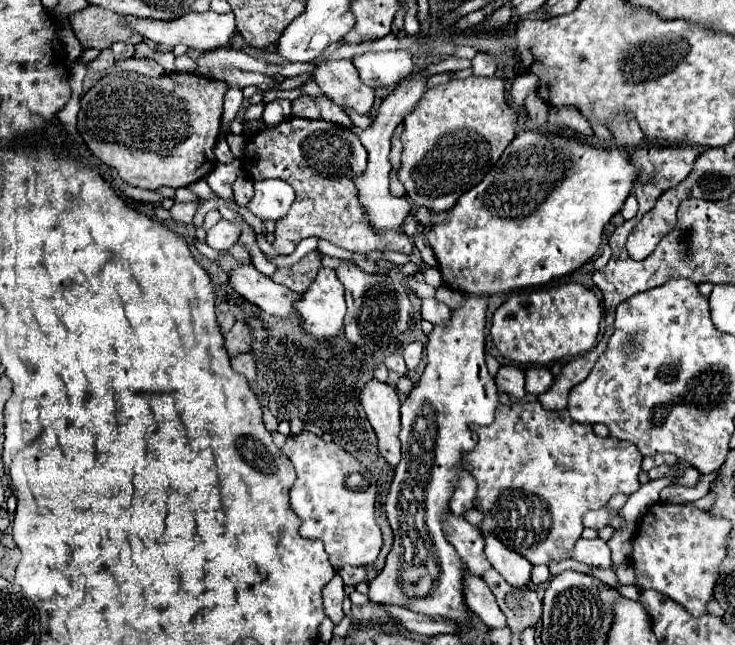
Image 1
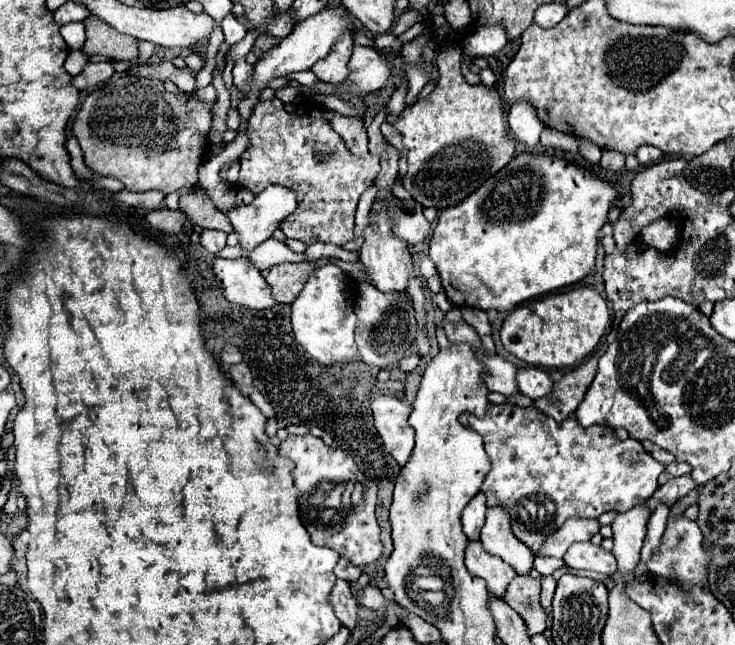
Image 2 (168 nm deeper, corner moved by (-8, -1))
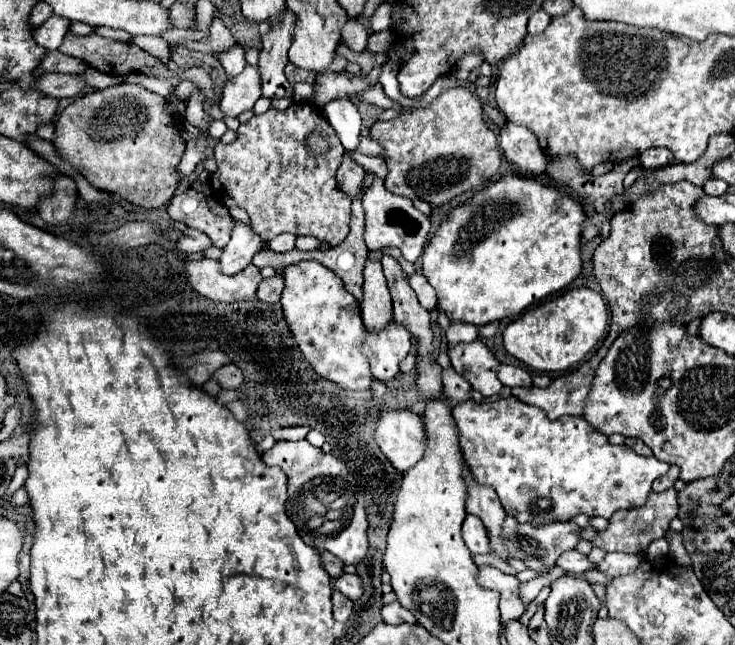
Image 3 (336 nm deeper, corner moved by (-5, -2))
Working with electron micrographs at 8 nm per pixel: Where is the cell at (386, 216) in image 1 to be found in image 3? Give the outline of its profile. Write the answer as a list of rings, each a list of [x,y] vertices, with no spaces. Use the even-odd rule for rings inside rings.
[[[367,260],[363,300],[361,300],[361,320],[367,330],[383,330],[393,320],[391,294],[387,290],[387,280],[383,278],[383,268],[379,262]]]

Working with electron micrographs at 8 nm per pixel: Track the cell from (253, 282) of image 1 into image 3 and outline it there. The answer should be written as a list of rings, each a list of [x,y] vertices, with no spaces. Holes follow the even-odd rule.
[[[217,260],[187,262],[185,274],[197,294],[215,302],[255,300],[255,290],[261,282],[259,268],[247,266],[243,272],[227,276],[221,274]]]

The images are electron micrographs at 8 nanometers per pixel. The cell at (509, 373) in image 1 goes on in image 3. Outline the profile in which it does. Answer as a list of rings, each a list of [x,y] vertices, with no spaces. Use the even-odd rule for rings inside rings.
[[[475,340],[469,344],[457,344],[449,348],[449,358],[453,364],[453,370],[467,378],[473,390],[481,392],[485,398],[495,396],[501,392],[503,384],[497,378],[497,366],[499,360],[489,352],[489,348]]]

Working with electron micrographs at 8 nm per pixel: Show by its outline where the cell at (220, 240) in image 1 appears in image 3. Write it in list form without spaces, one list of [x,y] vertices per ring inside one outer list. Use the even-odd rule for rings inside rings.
[[[187,228],[183,232],[183,236],[177,240],[177,250],[189,254],[189,252],[203,252],[205,248],[211,246],[211,240],[207,238],[207,234],[195,230],[195,228]]]

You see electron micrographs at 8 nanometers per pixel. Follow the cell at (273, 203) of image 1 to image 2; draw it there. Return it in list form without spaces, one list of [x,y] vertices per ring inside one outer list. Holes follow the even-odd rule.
[[[268,185],[250,205],[236,207],[226,215],[230,217],[234,231],[240,235],[240,245],[244,249],[254,249],[272,237],[282,219],[294,213],[296,205],[294,189],[286,189],[286,185]]]

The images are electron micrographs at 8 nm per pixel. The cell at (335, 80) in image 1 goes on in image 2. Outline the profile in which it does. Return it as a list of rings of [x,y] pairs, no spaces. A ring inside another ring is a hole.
[[[346,35],[342,41],[338,41],[338,45],[334,45],[334,49],[330,49],[328,57],[320,59],[314,65],[314,73],[320,81],[332,83],[332,85],[342,85],[348,81],[350,75],[350,55],[352,55],[352,35]]]

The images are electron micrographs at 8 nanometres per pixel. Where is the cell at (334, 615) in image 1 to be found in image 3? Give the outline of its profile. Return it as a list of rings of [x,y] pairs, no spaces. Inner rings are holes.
[[[333,592],[331,596],[331,602],[333,602],[333,618],[339,620],[339,622],[347,622],[351,610],[353,610],[353,602],[349,598],[345,598],[341,592]]]

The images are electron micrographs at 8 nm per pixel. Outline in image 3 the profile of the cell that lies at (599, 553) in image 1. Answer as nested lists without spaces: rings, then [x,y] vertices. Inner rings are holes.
[[[567,550],[567,552],[563,552],[563,554],[557,558],[555,564],[557,564],[559,568],[563,568],[565,572],[571,572],[571,574],[581,574],[581,572],[585,572],[585,570],[595,568],[595,564],[591,564],[591,562],[587,560],[587,556],[579,554],[577,550]]]

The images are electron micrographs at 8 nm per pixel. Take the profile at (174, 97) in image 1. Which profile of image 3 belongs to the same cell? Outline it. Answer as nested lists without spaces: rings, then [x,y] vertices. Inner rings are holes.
[[[123,82],[77,98],[59,114],[51,142],[91,186],[117,194],[133,206],[159,208],[173,198],[179,184],[175,166],[185,150],[181,124],[165,110],[163,96],[137,84]]]

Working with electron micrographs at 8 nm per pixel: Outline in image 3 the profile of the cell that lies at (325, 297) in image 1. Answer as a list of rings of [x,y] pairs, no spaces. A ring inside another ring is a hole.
[[[299,262],[283,270],[285,288],[281,306],[293,338],[313,370],[343,390],[369,390],[373,376],[361,352],[365,326],[359,318],[359,302],[345,290],[339,276],[319,262]]]

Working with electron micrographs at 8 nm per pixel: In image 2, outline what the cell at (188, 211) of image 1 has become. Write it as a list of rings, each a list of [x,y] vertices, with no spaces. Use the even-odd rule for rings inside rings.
[[[158,209],[158,211],[150,211],[146,215],[146,221],[154,229],[160,229],[162,233],[180,233],[182,225],[186,223],[186,215],[180,209],[176,209],[176,211]]]

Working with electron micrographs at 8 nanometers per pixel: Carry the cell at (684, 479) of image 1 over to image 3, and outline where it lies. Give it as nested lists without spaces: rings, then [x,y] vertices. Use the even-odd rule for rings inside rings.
[[[673,488],[665,492],[651,492],[647,502],[633,510],[619,510],[611,516],[609,526],[603,532],[597,532],[597,536],[591,540],[591,546],[603,548],[607,552],[625,552],[625,554],[643,554],[647,546],[663,538],[669,530],[669,522],[677,516],[677,492]]]

